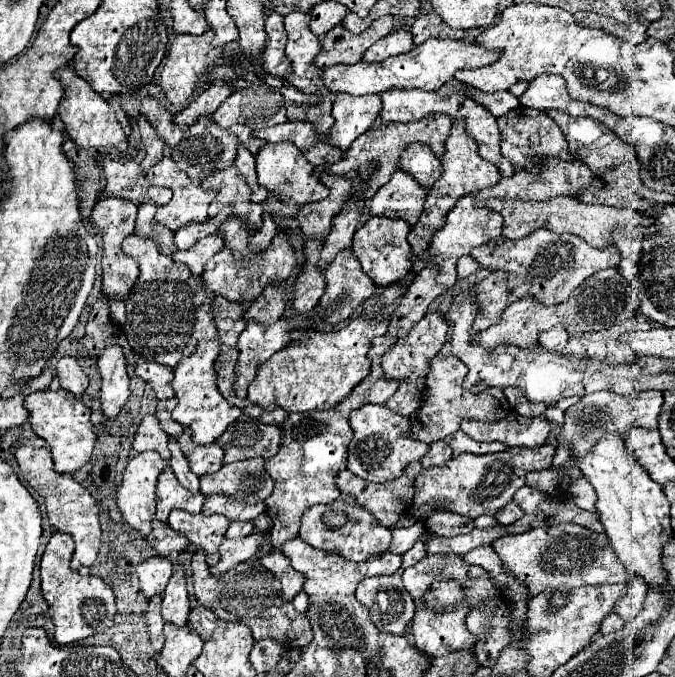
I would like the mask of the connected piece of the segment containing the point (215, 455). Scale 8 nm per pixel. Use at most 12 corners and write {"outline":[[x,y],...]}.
{"outline":[[189,429],[179,437],[179,447],[189,467],[199,477],[223,465],[217,443],[193,445]]}

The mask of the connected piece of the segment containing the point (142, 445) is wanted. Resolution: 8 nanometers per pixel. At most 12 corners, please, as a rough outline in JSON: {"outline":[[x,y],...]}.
{"outline":[[145,415],[137,427],[133,449],[171,457],[169,437],[155,415]]}

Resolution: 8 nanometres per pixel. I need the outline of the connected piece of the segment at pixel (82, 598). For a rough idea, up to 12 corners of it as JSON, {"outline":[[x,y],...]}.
{"outline":[[55,531],[41,557],[41,593],[55,641],[105,631],[113,589],[69,567],[73,537]]}

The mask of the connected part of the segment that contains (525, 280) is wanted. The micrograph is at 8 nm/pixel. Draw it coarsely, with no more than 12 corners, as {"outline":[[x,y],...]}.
{"outline":[[537,229],[469,253],[505,271],[513,299],[557,305],[593,273],[619,265],[569,233]]}

